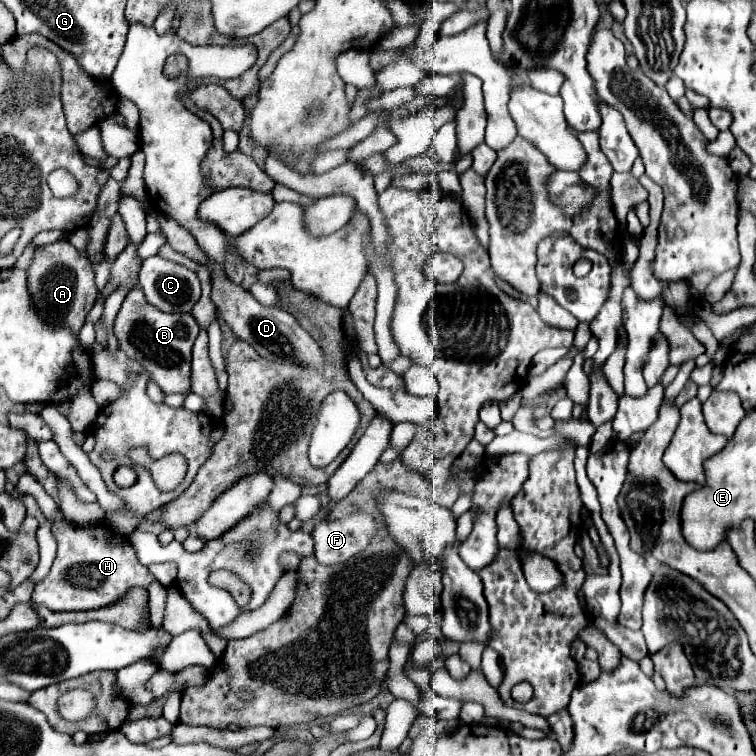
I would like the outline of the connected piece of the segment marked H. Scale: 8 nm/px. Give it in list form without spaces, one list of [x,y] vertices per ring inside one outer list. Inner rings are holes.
[[[65,522],[53,528],[57,540],[57,558],[45,580],[35,584],[31,602],[45,606],[53,612],[67,610],[93,610],[113,604],[129,588],[147,588],[153,582],[151,572],[137,560],[131,544],[125,538],[113,536],[105,522],[95,522],[87,526],[75,526]],[[77,566],[77,574],[67,574]]]

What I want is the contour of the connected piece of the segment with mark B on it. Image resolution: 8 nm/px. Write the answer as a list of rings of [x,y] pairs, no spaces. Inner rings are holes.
[[[135,286],[113,324],[115,338],[119,340],[119,348],[131,358],[143,364],[143,370],[149,372],[151,380],[163,392],[189,392],[189,374],[191,374],[191,348],[199,334],[199,324],[191,314],[167,314],[159,308],[151,306],[145,300],[145,294],[139,286]]]

